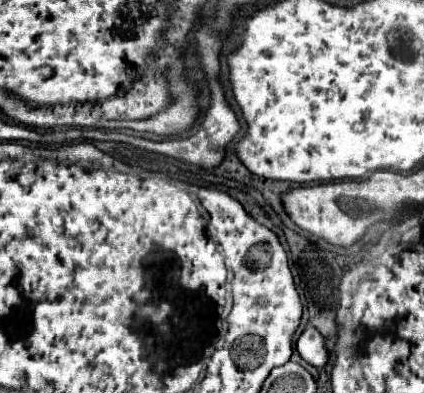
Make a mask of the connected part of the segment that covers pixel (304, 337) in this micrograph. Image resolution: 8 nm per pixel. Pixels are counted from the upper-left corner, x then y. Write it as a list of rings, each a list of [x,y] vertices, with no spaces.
[[[307,326],[303,330],[303,334],[299,336],[299,340],[297,340],[297,352],[299,352],[299,356],[305,362],[309,362],[315,368],[325,366],[325,362],[329,358],[327,350],[325,350],[325,340],[323,340],[323,336],[313,326]]]

